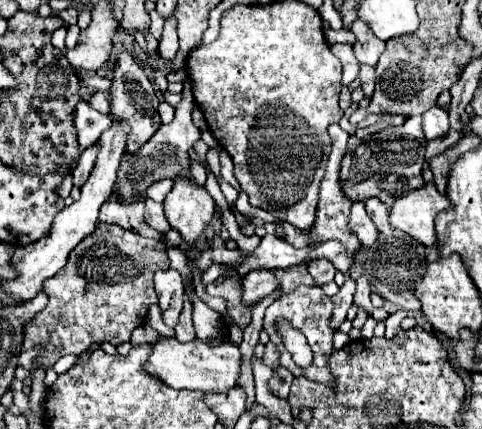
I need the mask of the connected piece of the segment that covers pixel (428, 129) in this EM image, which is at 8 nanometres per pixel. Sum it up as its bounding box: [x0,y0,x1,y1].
[421,106,449,140]

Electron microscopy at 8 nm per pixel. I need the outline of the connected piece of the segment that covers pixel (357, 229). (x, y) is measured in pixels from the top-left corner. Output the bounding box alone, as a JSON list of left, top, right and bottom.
[349,202,377,248]

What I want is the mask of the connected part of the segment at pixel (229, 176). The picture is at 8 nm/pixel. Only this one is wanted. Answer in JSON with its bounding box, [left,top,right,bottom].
[221,150,239,190]

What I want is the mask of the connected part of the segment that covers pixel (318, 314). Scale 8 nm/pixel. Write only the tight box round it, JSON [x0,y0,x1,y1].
[263,286,335,384]

